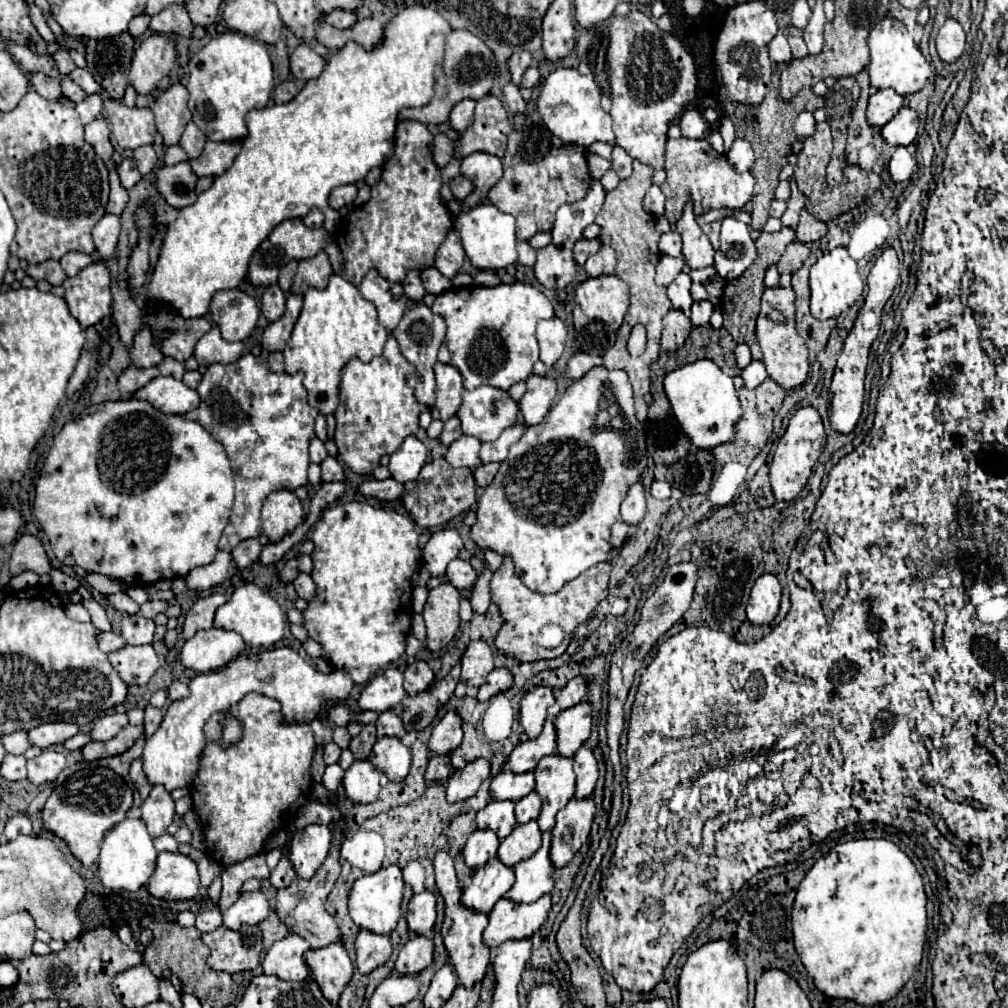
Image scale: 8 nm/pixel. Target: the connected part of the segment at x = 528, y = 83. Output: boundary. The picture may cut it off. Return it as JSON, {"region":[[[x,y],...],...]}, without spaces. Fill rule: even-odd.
{"region":[[[533,64],[525,74],[523,74],[523,78],[521,78],[521,84],[519,84],[519,88],[533,88],[537,82],[539,82],[539,70],[537,70],[537,66]]]}

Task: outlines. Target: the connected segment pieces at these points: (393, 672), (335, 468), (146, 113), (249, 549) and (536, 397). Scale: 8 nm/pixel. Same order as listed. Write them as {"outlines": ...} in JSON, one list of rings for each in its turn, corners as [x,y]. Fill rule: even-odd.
{"outlines":[[[[387,668],[373,676],[361,690],[359,696],[359,708],[361,710],[373,710],[377,714],[391,710],[397,706],[405,696],[403,690],[403,674],[397,668]]],[[[327,458],[323,464],[321,464],[321,476],[323,476],[323,482],[343,482],[343,466],[335,460],[335,458]]],[[[107,100],[105,112],[111,134],[121,148],[135,150],[139,146],[153,144],[157,128],[151,108],[129,108],[119,100]]],[[[251,538],[251,540],[243,540],[237,548],[233,548],[233,560],[237,564],[237,568],[249,568],[253,562],[259,560],[259,554],[261,554],[261,544],[259,540]]],[[[529,376],[527,380],[527,392],[521,398],[519,406],[525,418],[525,426],[539,424],[545,414],[551,408],[551,402],[557,394],[557,384],[551,378],[541,378],[541,376]]]]}

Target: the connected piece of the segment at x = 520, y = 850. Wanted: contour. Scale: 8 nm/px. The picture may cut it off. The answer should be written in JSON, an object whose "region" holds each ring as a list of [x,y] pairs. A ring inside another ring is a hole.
{"region":[[[531,820],[527,824],[517,824],[513,832],[505,840],[501,840],[497,858],[509,868],[513,868],[521,860],[531,858],[539,850],[539,846],[541,846],[541,830],[537,822]]]}

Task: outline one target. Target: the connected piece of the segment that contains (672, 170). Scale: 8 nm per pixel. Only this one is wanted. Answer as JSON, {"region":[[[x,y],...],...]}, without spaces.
{"region":[[[689,138],[667,140],[665,172],[667,172],[667,180],[661,188],[663,194],[667,196],[665,218],[669,220],[669,224],[675,224],[681,218],[683,208],[689,200],[693,202],[695,216],[701,216],[713,208],[741,210],[751,200],[753,184],[755,184],[749,172],[745,174],[735,172],[727,162],[727,158],[715,152],[707,140],[689,140]]]}

